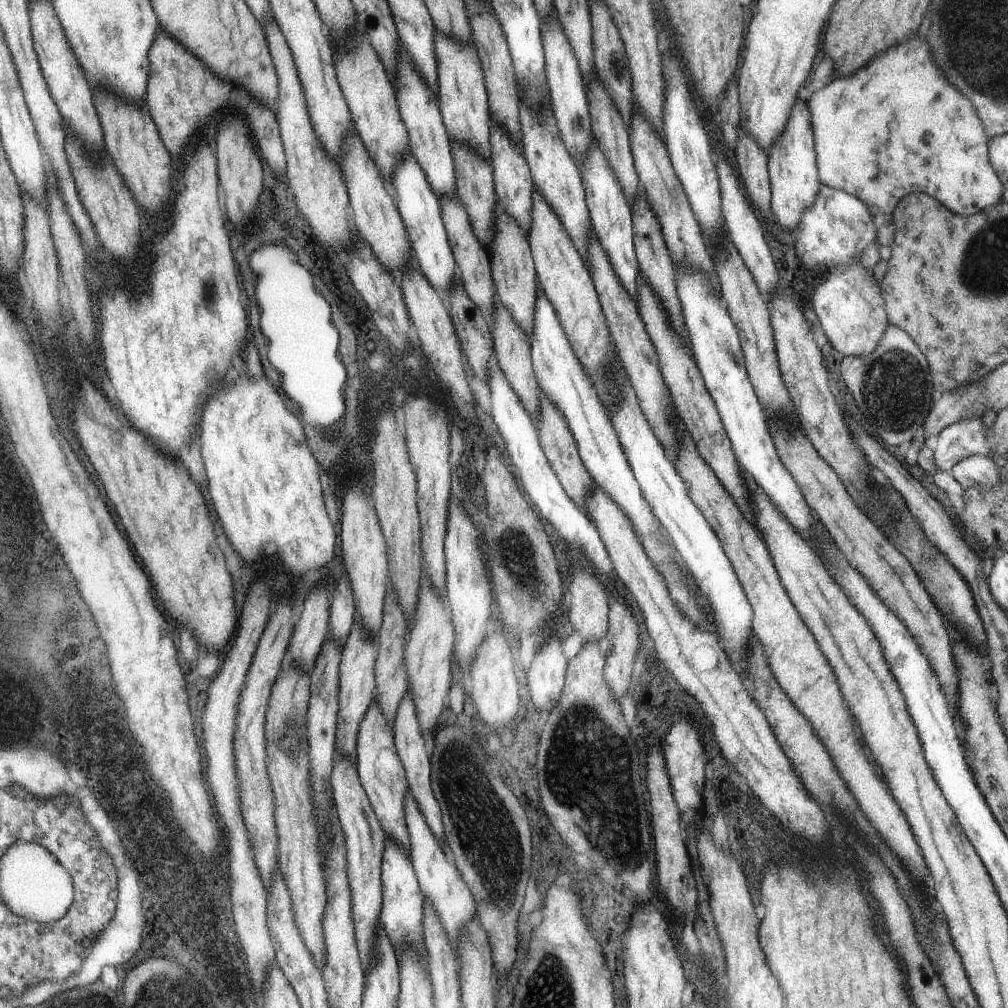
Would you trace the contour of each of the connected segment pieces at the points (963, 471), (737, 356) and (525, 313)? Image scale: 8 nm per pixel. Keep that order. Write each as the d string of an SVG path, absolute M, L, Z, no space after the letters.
M976 455L958 462L949 473L964 489L982 486L992 490L1002 482L998 470L1000 467L990 457Z
M685 265L682 268L675 268L675 273L676 288L682 303L684 324L688 328L688 340L693 350L693 357L696 359L698 370L704 376L705 386L709 389L721 414L741 467L745 473L757 480L758 486L762 486L762 490L773 500L774 506L778 506L778 510L786 514L786 518L801 532L801 536L808 543L812 542L816 538L814 536L816 514L809 506L801 487L798 486L797 479L782 462L773 433L769 429L765 408L749 378L737 324L733 322L721 296L710 290L710 282L706 282L706 278L700 272L692 270L692 266Z
M497 204L497 230L492 244L488 246L490 262L493 267L493 279L496 282L497 295L504 306L508 306L509 310L517 320L518 326L522 328L529 336L534 330L534 322L536 321L537 308L537 290L540 281L537 278L536 263L533 261L532 247L529 245L527 232L523 231L521 224L512 215L506 214L506 210Z

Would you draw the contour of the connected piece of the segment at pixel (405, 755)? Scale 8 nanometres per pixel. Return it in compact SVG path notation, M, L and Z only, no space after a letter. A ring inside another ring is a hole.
M410 692L406 693L404 700L401 701L400 708L397 710L396 718L394 718L392 726L395 731L397 752L408 774L409 792L412 792L417 798L417 802L420 804L425 818L428 820L429 826L433 828L434 834L442 842L445 842L444 815L441 813L440 803L434 794L433 786L430 786L430 776L433 776L433 774L430 774L430 754L426 752L428 738L421 727L420 720L417 718L416 702Z

